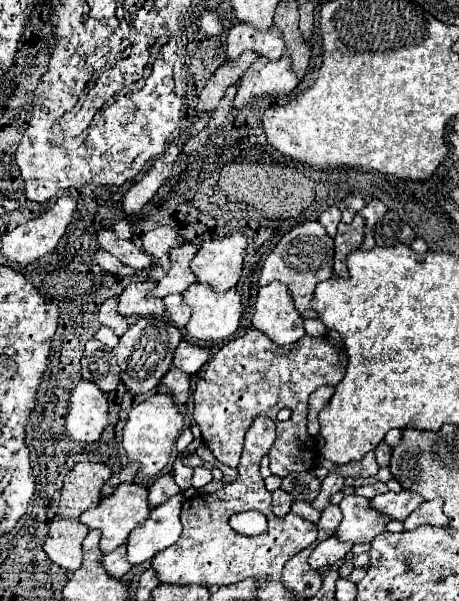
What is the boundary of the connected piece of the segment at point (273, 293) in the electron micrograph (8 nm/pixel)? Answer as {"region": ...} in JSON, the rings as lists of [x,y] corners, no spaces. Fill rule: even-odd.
{"region":[[[273,282],[259,290],[251,322],[253,328],[267,334],[279,346],[293,344],[305,336],[303,318],[293,306],[289,290],[281,282]]]}

